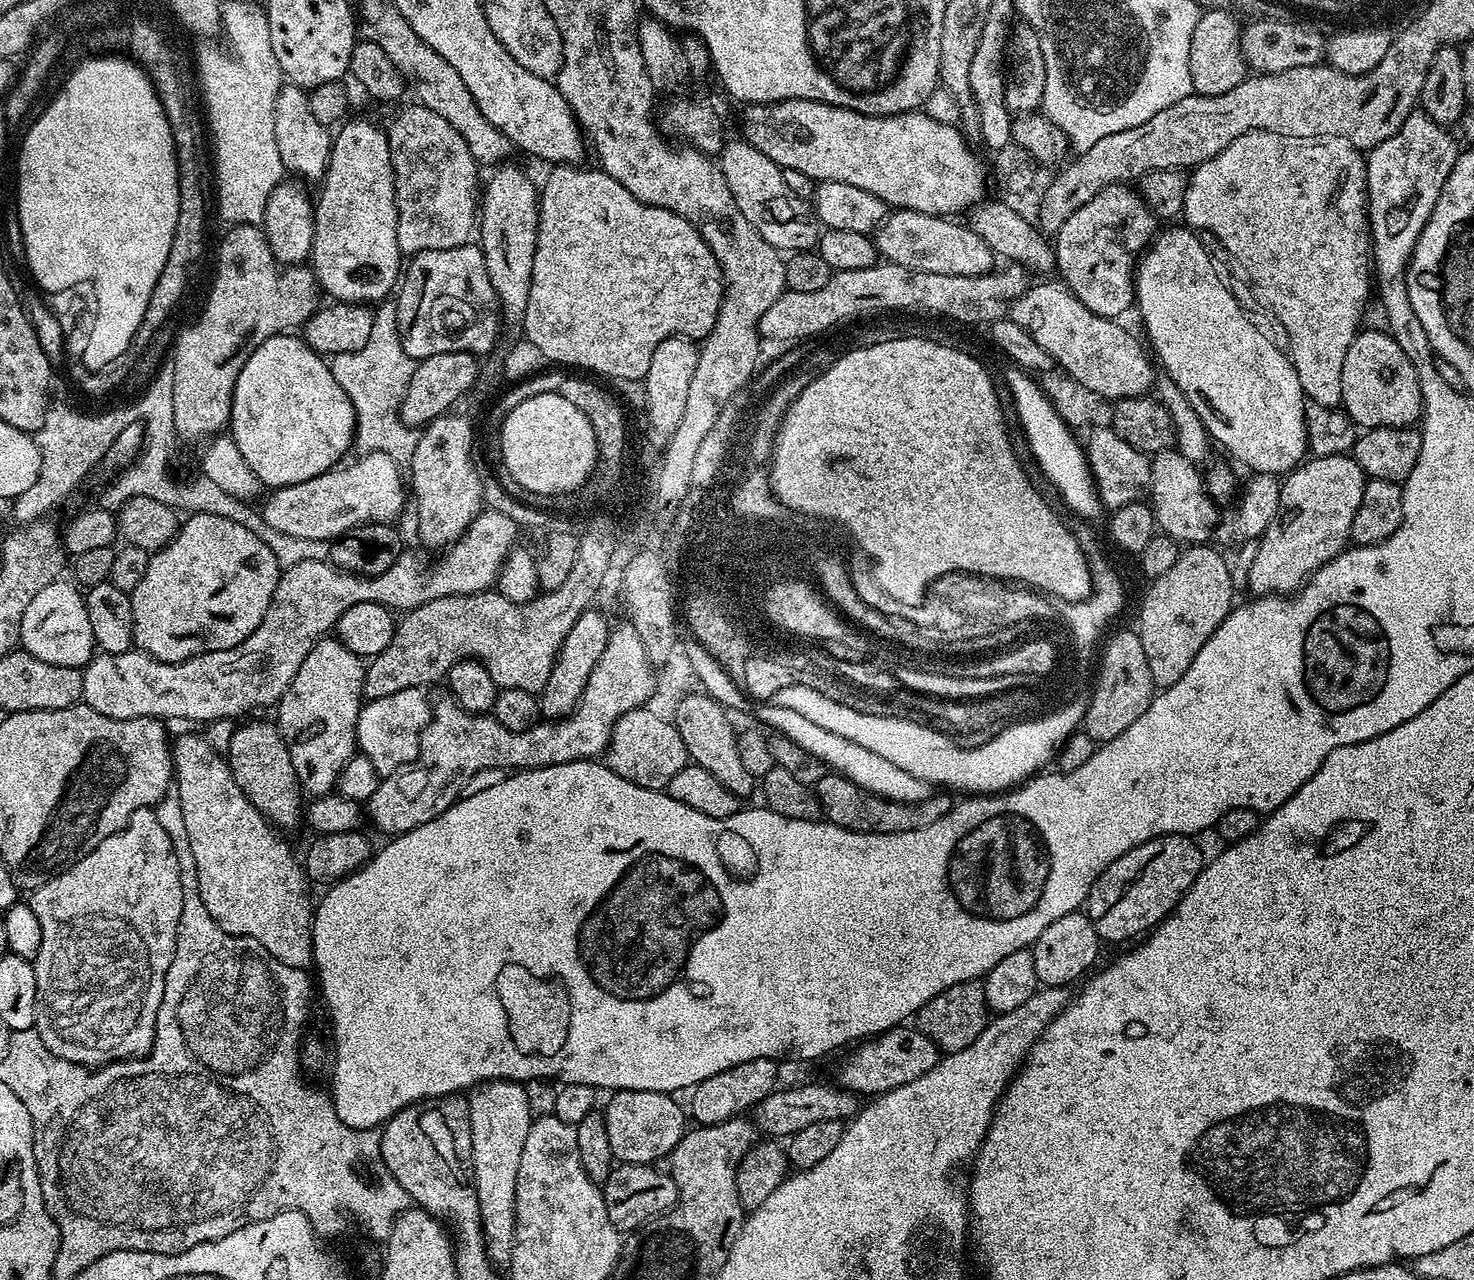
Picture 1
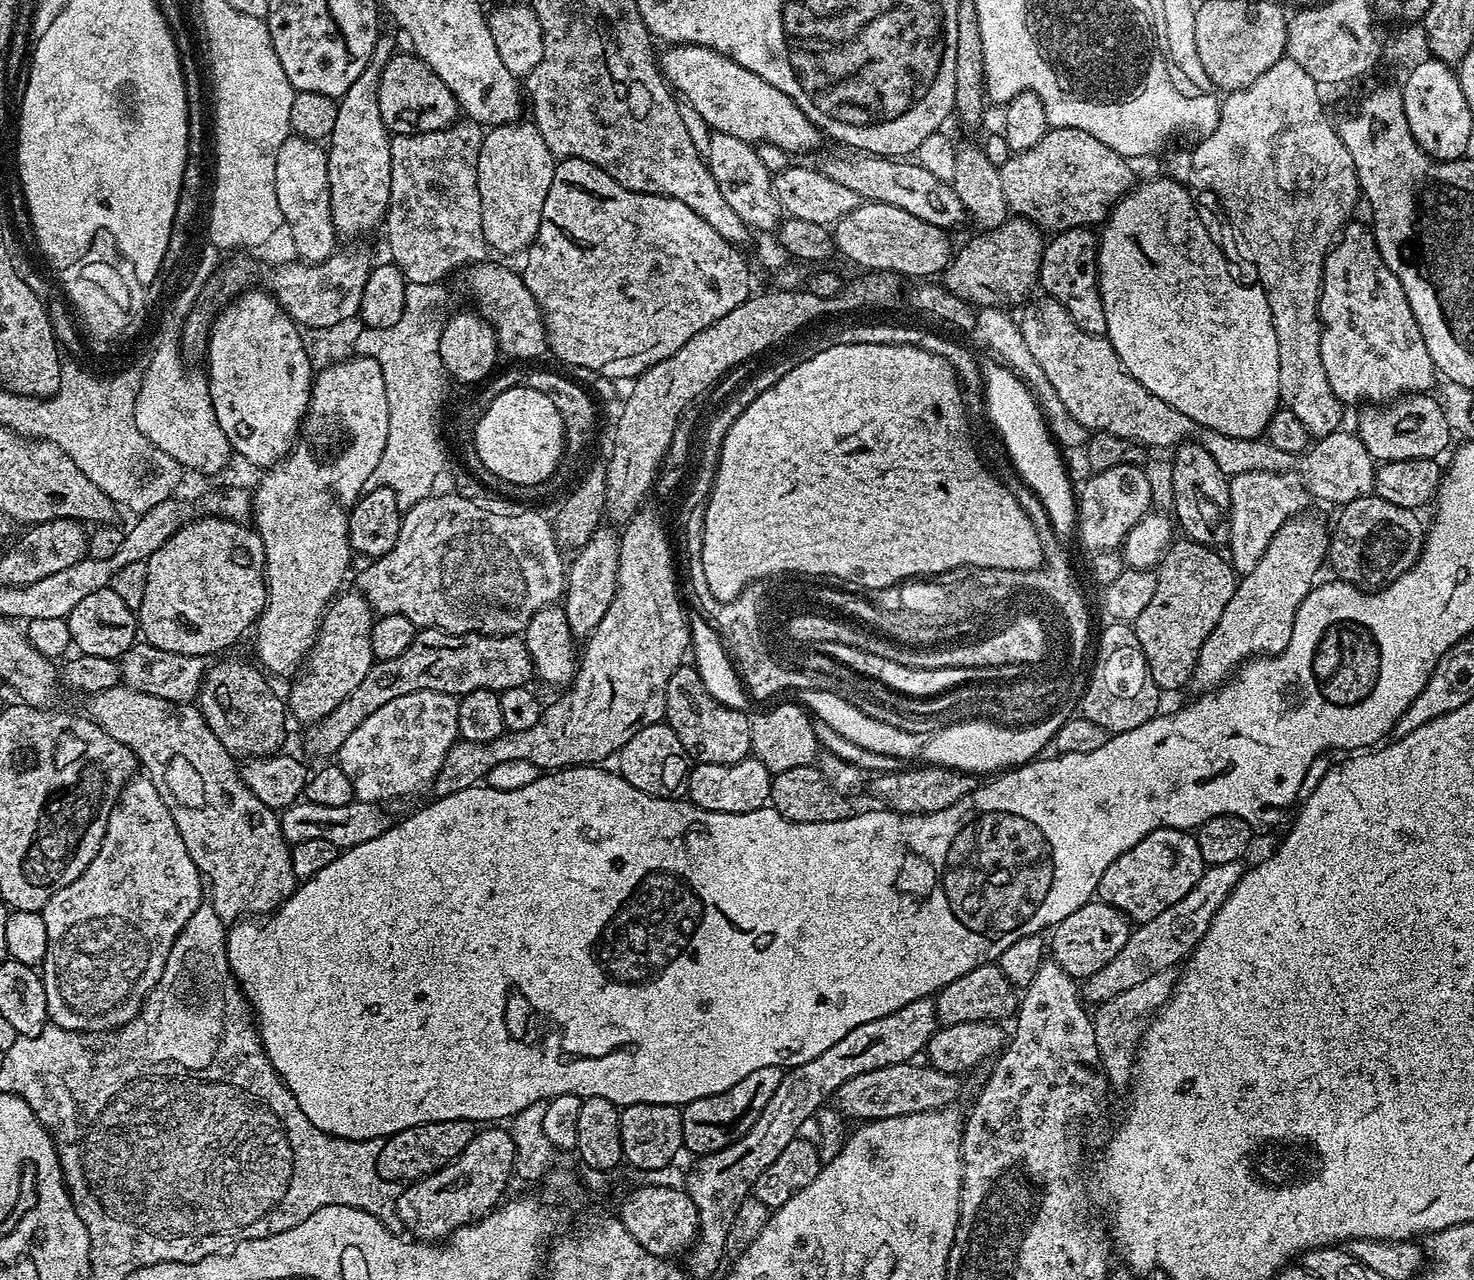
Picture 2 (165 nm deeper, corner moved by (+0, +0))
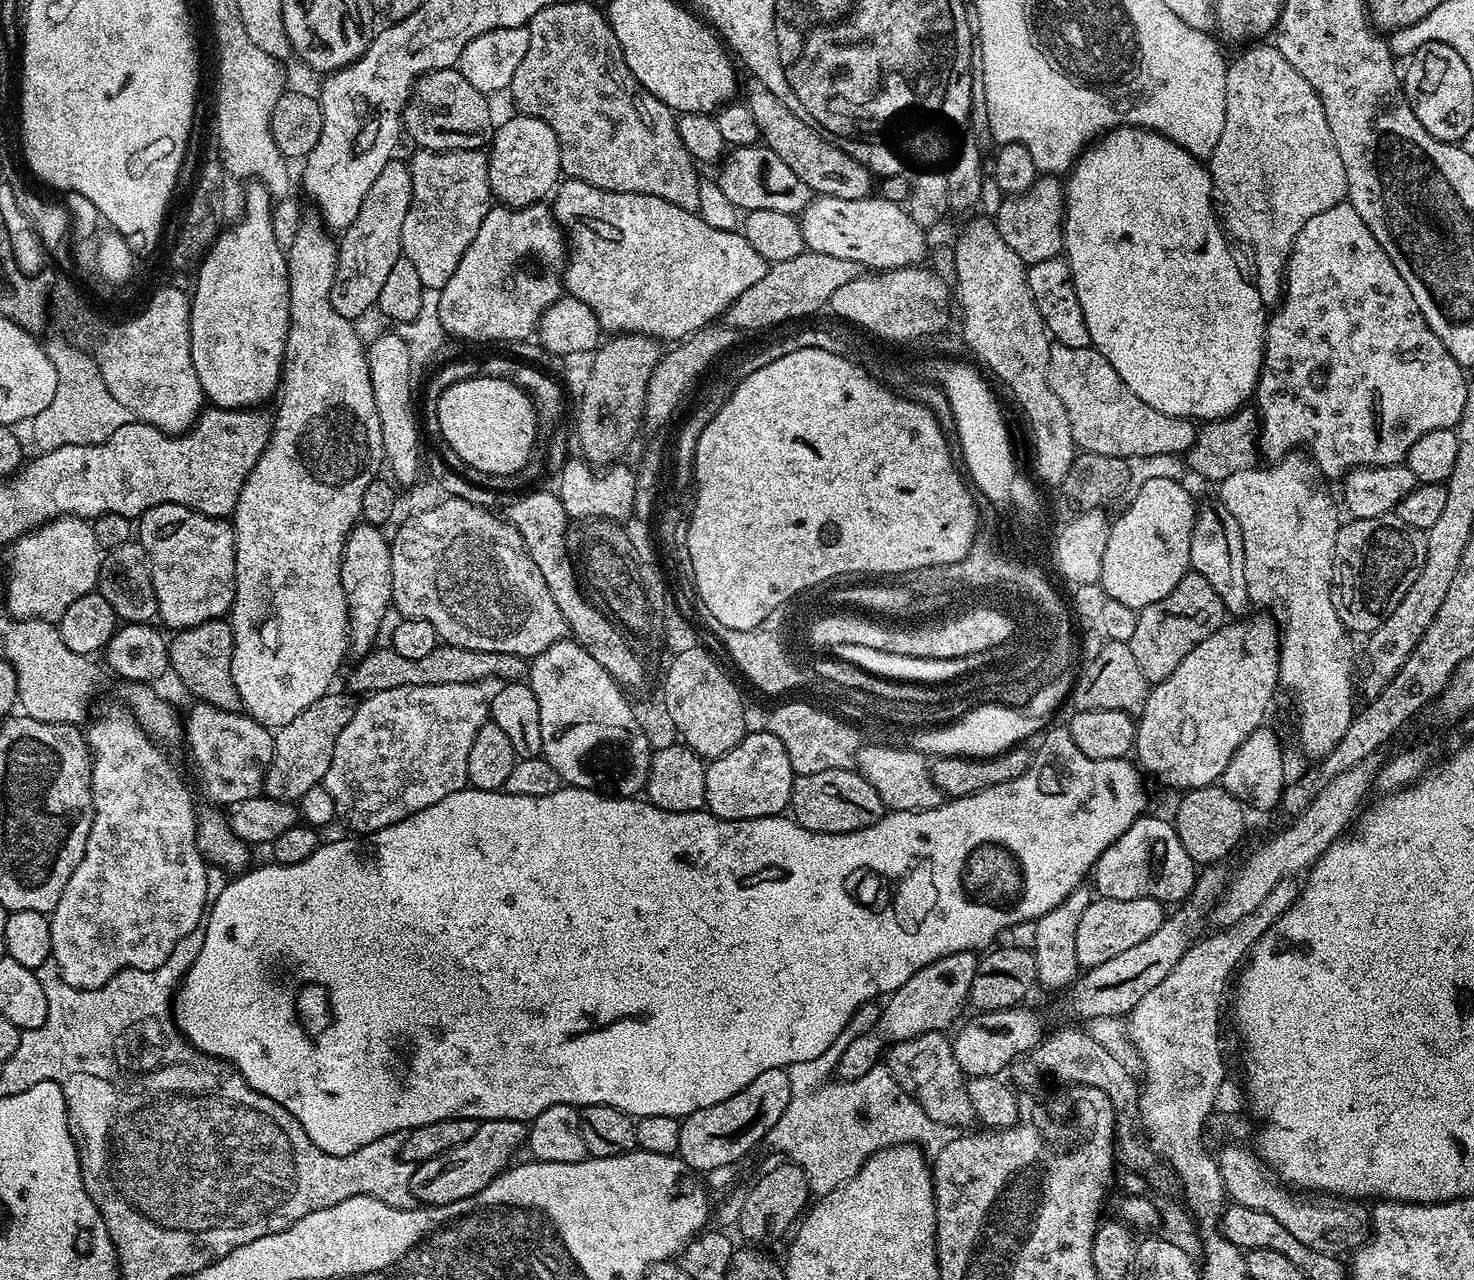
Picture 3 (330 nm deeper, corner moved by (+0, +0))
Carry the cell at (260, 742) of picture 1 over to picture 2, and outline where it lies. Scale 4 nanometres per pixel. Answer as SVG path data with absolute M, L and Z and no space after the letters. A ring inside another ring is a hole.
M228 658L217 659L200 683L198 707L206 718L206 726L214 730L214 738L234 758L277 755L284 744L284 716L286 720L286 704L281 693L279 696L272 689L269 677L255 663L224 659Z

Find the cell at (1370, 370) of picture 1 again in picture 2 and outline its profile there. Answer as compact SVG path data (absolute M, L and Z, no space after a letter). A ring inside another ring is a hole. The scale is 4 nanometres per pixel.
M1413 392L1383 406L1368 406L1361 411L1365 412L1360 416L1358 435L1373 460L1430 460L1441 455L1439 452L1452 436L1452 428L1443 406L1434 397Z

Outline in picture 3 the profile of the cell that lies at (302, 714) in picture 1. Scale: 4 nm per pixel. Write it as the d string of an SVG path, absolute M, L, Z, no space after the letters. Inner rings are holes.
M357 523L346 538L340 563L342 590L348 603L348 650L359 658L377 647L380 627L388 616L392 602L392 546L374 524Z

